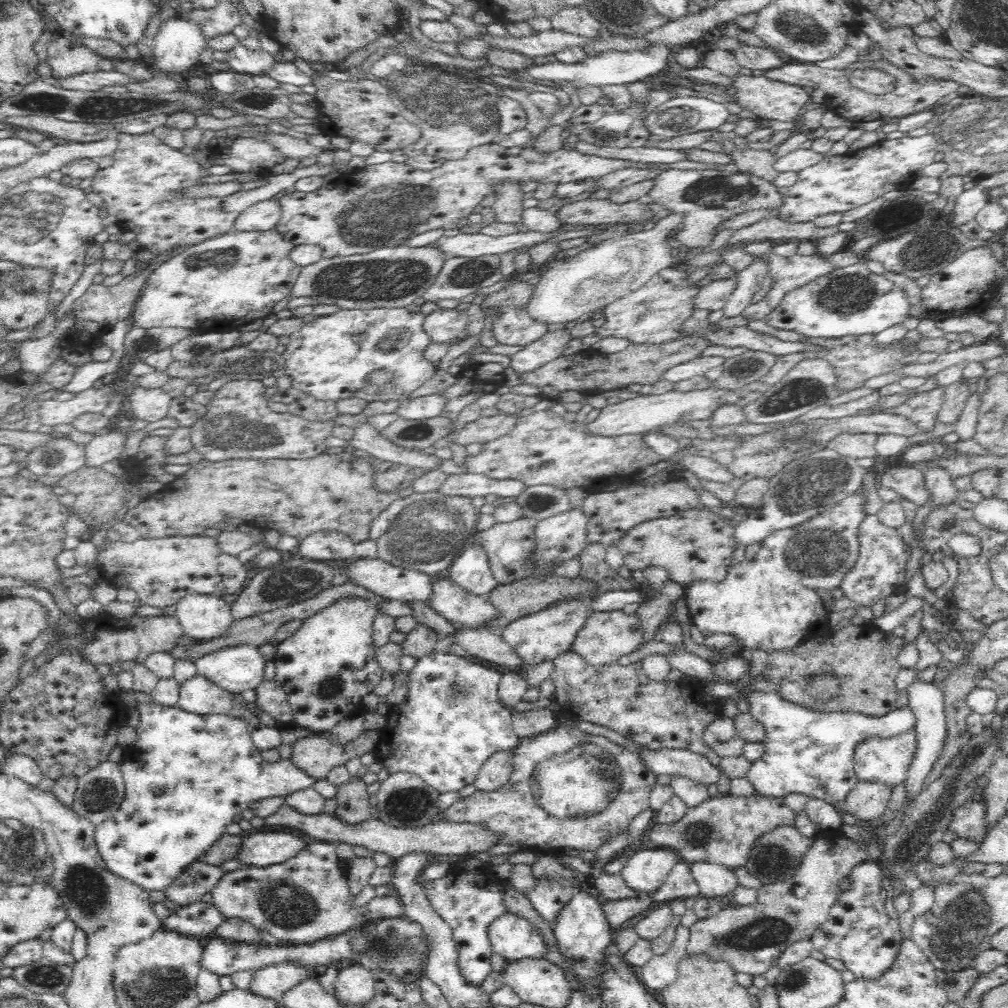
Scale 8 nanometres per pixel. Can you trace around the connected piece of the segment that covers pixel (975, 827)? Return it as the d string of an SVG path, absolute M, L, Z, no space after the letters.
M980 800L968 802L954 812L949 828L957 838L982 842L988 832L986 814L987 806Z

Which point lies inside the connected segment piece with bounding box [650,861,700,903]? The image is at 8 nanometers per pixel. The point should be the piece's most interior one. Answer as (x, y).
(680, 884)

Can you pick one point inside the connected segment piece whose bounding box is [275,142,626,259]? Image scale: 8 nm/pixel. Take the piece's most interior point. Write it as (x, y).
(365, 211)

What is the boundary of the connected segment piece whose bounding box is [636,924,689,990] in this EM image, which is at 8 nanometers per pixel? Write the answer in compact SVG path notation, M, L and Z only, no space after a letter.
M679 924L675 931L675 939L668 950L663 955L652 956L644 966L636 970L638 980L646 990L662 990L676 980L678 963L686 954L689 928Z

